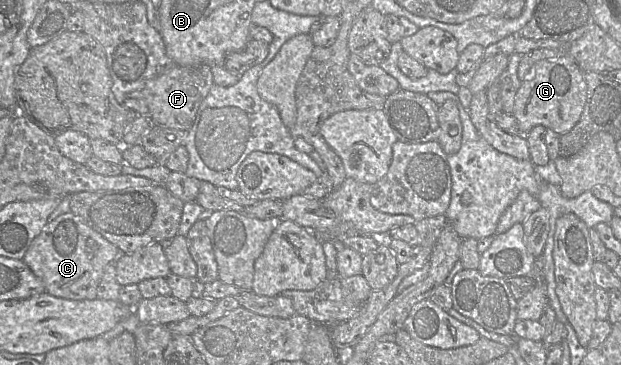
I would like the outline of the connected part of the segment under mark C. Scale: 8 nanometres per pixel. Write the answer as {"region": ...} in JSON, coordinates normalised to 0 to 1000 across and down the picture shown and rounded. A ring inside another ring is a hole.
{"region":[[[108,581],[71,619],[45,677],[35,712],[69,773],[74,803],[110,822],[151,822],[158,819],[156,789],[169,732],[185,718],[193,693],[185,671],[145,625],[129,595]]]}

